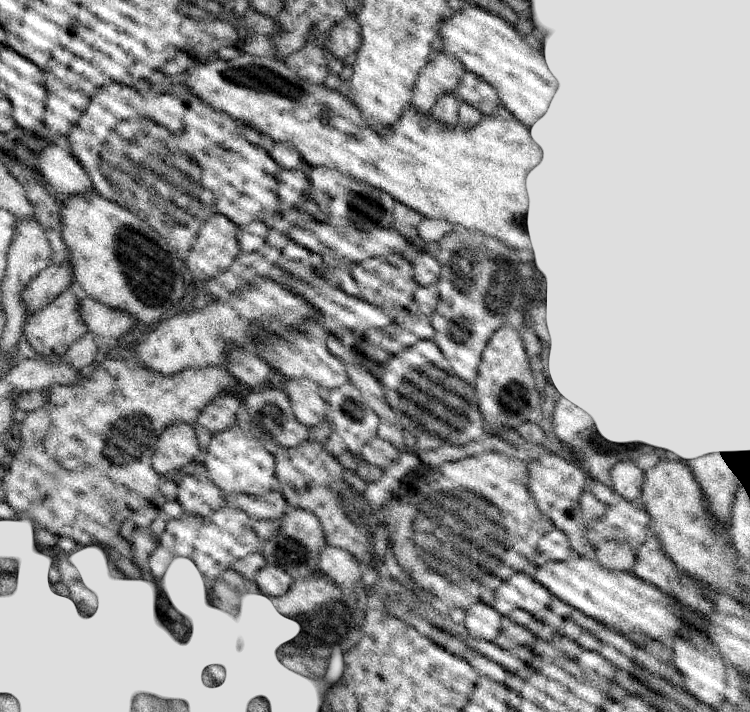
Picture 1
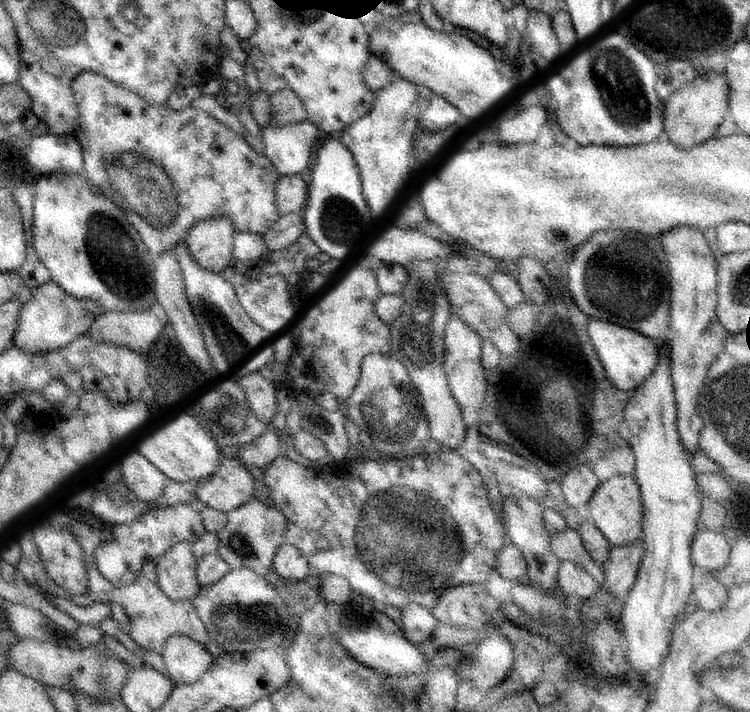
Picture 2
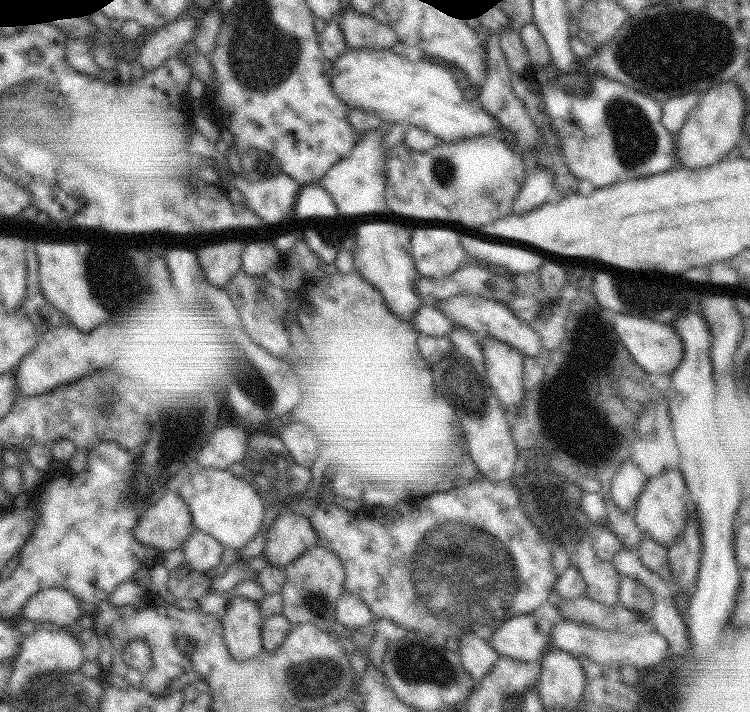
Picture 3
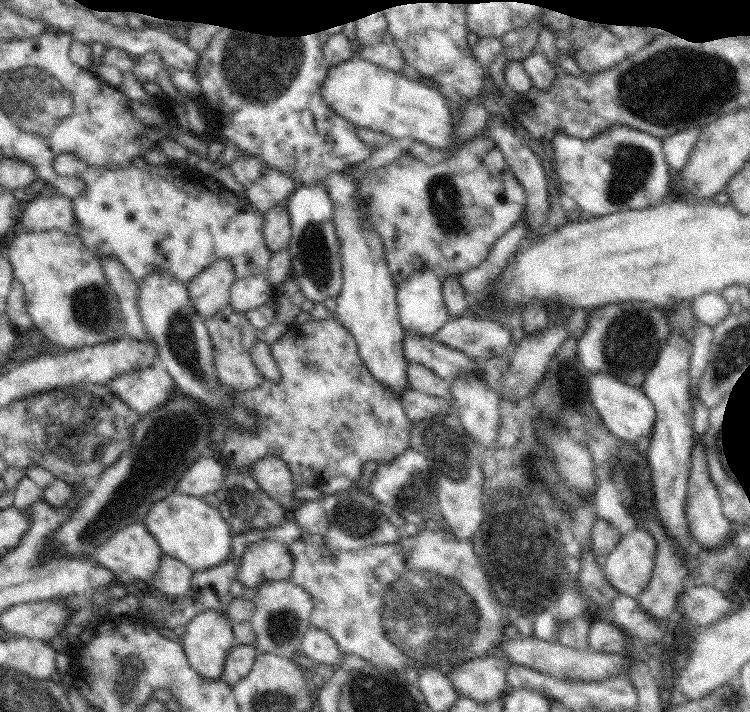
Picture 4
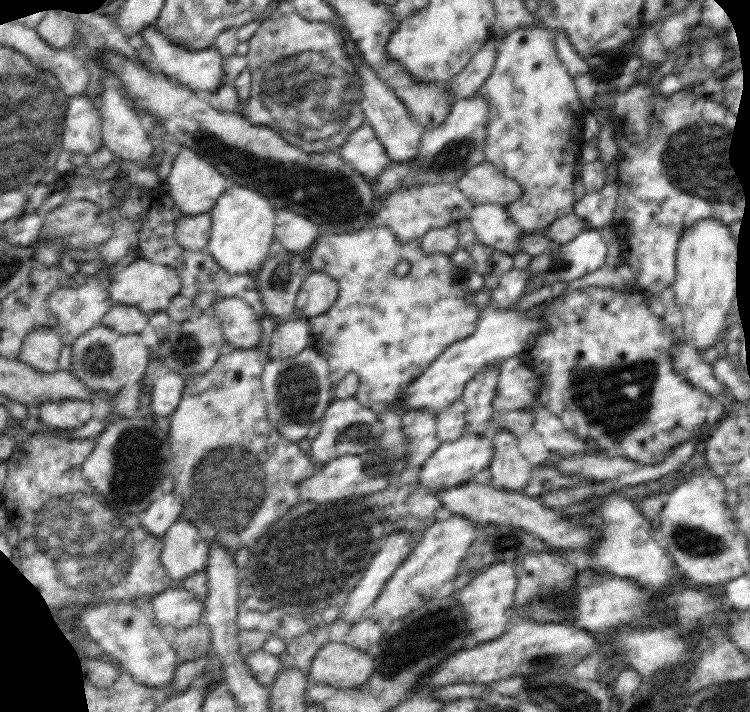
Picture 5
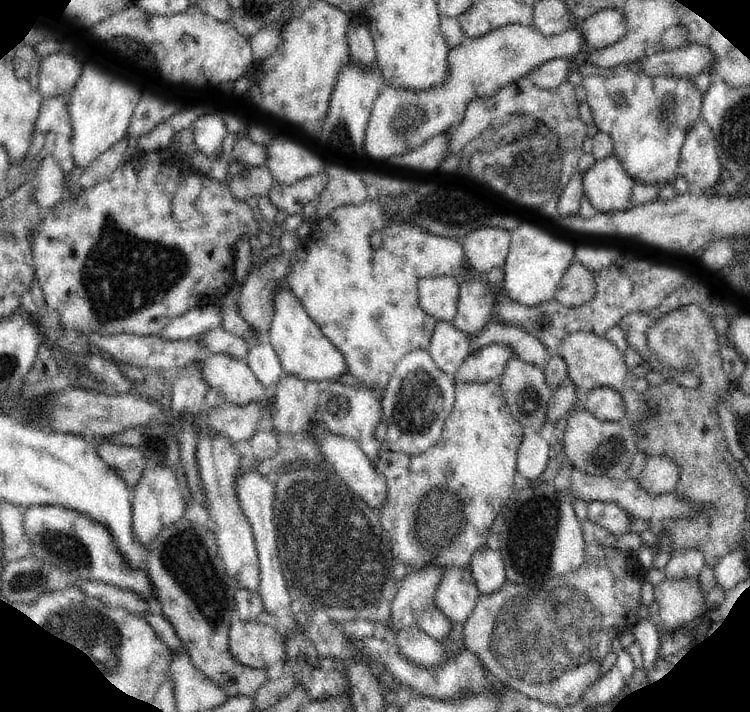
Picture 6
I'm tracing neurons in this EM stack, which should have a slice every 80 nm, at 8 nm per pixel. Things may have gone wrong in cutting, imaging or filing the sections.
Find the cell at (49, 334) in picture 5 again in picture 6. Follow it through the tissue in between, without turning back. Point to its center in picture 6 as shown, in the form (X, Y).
(659, 476)

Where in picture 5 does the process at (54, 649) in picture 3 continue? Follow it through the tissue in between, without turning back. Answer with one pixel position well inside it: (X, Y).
(82, 133)

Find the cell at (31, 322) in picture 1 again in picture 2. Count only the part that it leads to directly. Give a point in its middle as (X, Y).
(55, 315)

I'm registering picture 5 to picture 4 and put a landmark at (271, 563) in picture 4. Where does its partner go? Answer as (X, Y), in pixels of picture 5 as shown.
(233, 321)

